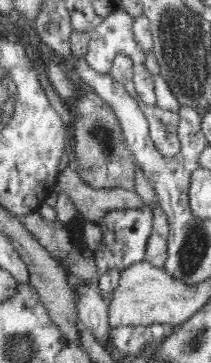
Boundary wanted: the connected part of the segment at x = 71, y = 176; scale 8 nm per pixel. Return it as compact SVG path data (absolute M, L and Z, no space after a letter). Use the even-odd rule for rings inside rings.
M73 164L58 174L55 193L67 193L83 220L99 223L115 209L134 209L143 207L141 197L132 189L122 187L103 188L100 190L87 186L78 175Z

